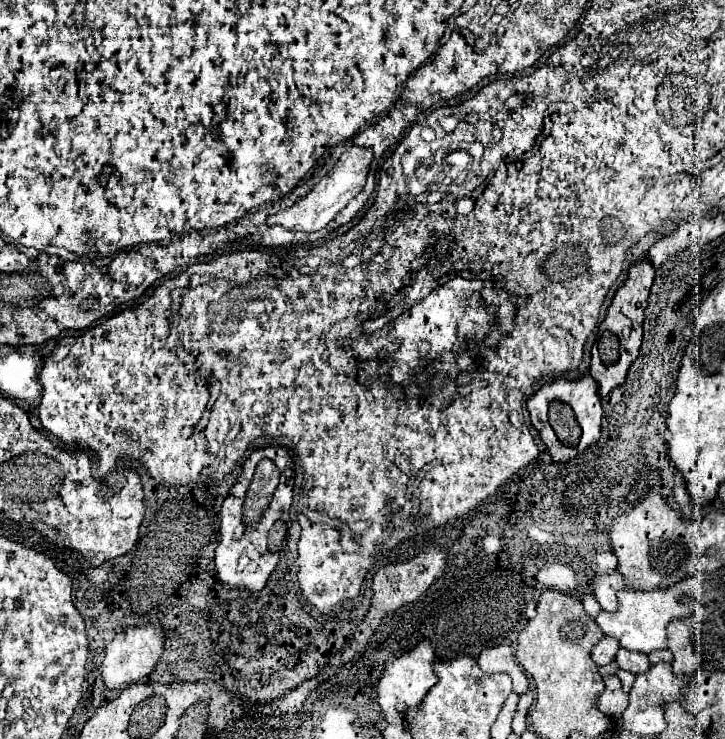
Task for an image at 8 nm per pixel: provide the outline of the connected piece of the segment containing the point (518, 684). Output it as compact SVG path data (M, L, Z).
M505 640L505 642L499 642L495 646L483 648L483 654L479 654L477 662L483 668L483 672L487 672L487 674L507 672L513 680L513 692L523 694L529 690L529 680L527 680L525 672L521 670L521 666L517 664L513 650L515 648L511 648L511 644Z

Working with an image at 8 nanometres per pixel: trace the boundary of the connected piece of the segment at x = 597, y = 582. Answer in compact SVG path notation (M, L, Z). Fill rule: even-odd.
M613 572L613 574L597 574L593 576L593 580L589 582L589 588L593 590L597 602L601 604L603 610L611 612L615 610L617 602L615 602L615 592L619 588L623 588L625 582L623 582L623 576L619 572Z

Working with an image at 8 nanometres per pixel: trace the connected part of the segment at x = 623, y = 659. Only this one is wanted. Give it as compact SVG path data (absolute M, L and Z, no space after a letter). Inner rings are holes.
M623 648L617 650L615 662L619 664L619 668L629 670L629 672L633 672L633 674L639 674L641 670L647 670L647 666L649 666L647 654L641 654L641 652L629 652L629 650L623 650Z

